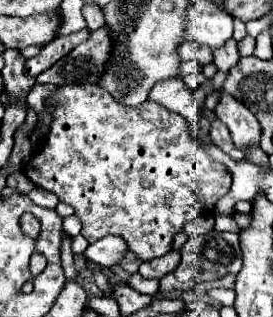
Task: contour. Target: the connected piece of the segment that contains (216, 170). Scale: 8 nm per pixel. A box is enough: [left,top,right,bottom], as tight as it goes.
[24,85,232,261]

